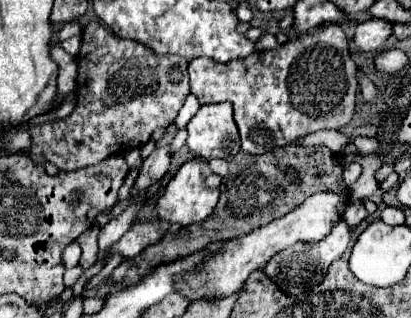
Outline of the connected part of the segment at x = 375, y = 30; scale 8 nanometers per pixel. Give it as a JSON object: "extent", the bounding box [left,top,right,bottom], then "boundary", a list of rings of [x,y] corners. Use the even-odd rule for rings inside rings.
{"extent":[354,19,392,51],"boundary":[[[368,19],[358,23],[354,33],[354,43],[362,51],[378,49],[392,33],[392,25],[386,19]]]}

